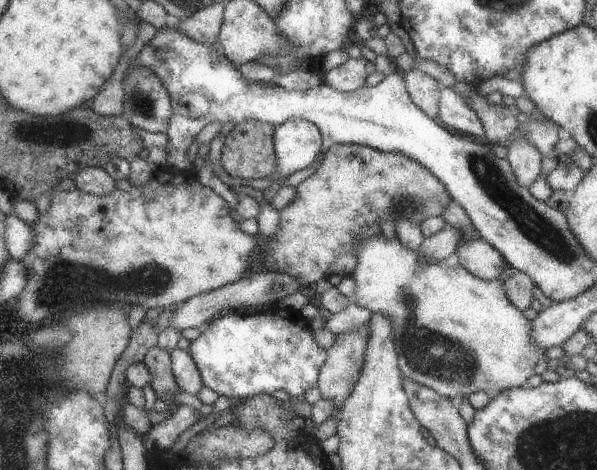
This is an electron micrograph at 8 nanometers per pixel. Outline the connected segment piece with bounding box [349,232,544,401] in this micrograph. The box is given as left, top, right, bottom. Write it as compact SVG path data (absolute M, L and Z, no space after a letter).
M373 232L373 234L363 234L359 236L359 240L353 244L353 252L355 256L355 267L351 272L350 278L354 282L355 288L351 296L349 296L349 302L355 304L357 307L362 307L372 314L381 314L389 318L391 322L391 330L393 330L393 348L397 356L397 365L403 379L411 380L419 384L421 387L429 388L433 390L439 396L443 396L452 401L461 400L464 397L469 397L469 394L481 391L489 397L494 398L499 392L506 390L507 388L518 388L526 386L526 379L534 374L533 368L536 365L538 358L544 355L543 350L531 340L529 332L531 332L531 322L525 320L522 312L514 308L505 298L502 282L499 279L481 279L477 276L470 274L465 268L458 266L447 266L444 260L437 260L431 262L431 260L423 260L419 256L419 250L409 250L405 248L403 244L399 244L399 238L385 238L382 232Z

